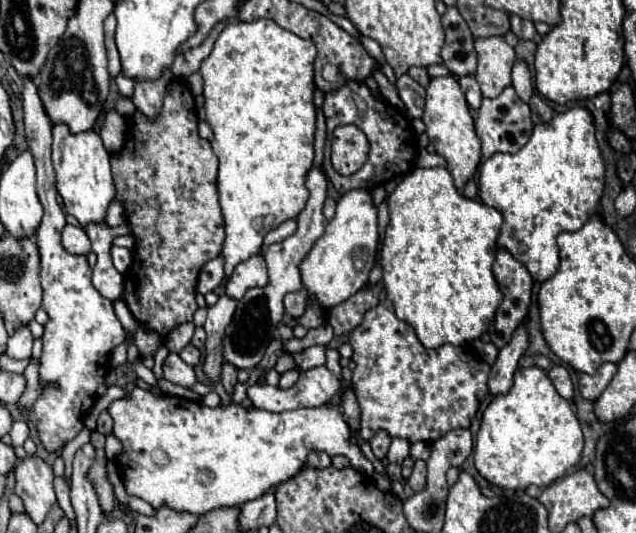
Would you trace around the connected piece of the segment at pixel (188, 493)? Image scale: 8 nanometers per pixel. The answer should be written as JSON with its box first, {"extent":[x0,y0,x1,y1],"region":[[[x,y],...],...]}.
{"extent":[108,388,374,516],"region":[[[134,388],[130,398],[114,400],[108,406],[108,414],[114,420],[114,436],[124,446],[116,466],[122,472],[126,492],[146,500],[154,508],[160,508],[160,504],[172,504],[172,508],[180,508],[180,512],[196,512],[196,516],[204,516],[214,508],[236,508],[296,476],[306,466],[310,452],[328,452],[332,458],[344,454],[352,468],[366,476],[374,474],[372,462],[352,442],[352,432],[344,420],[340,404],[274,414],[258,408],[244,408],[240,404],[232,404],[228,408],[208,408],[202,402],[176,396],[154,396],[142,388]]]}

